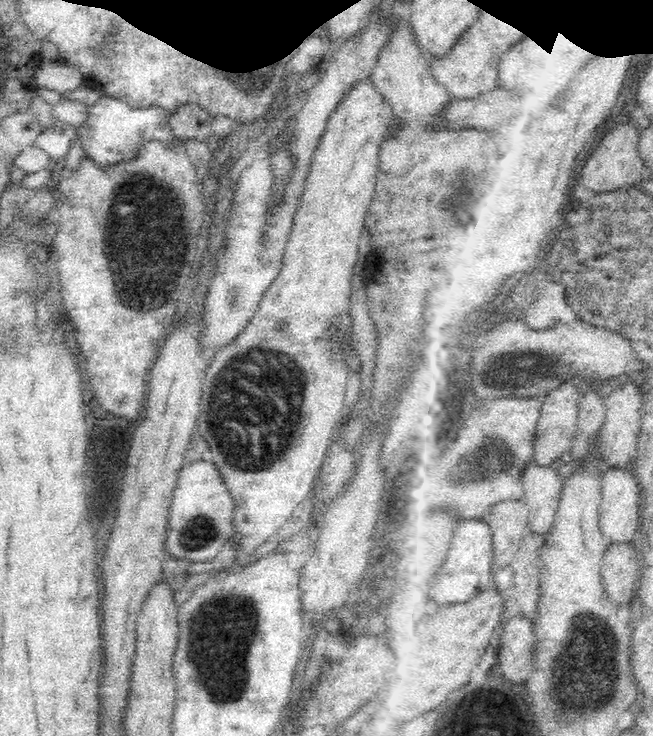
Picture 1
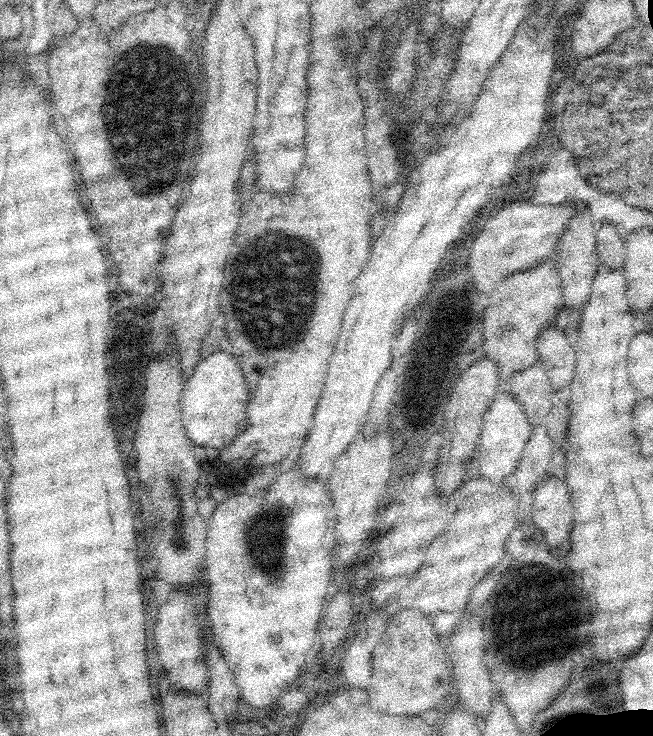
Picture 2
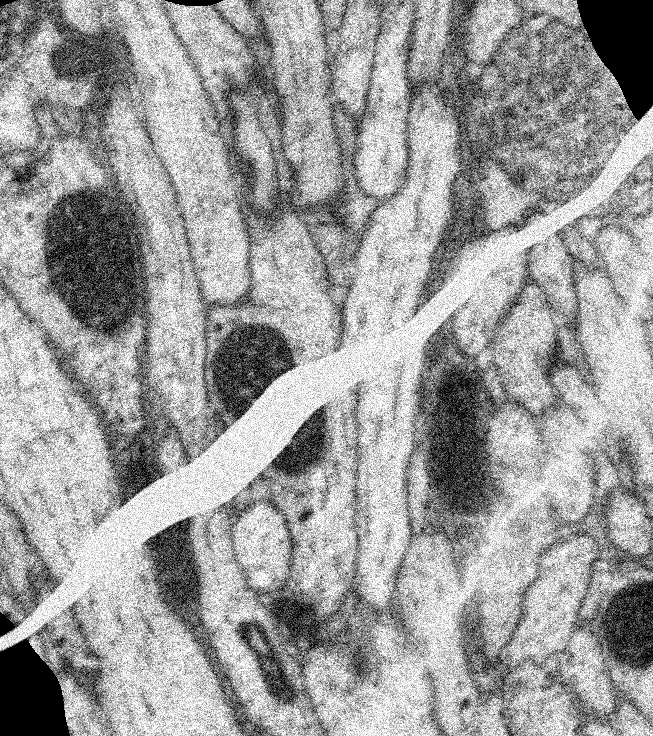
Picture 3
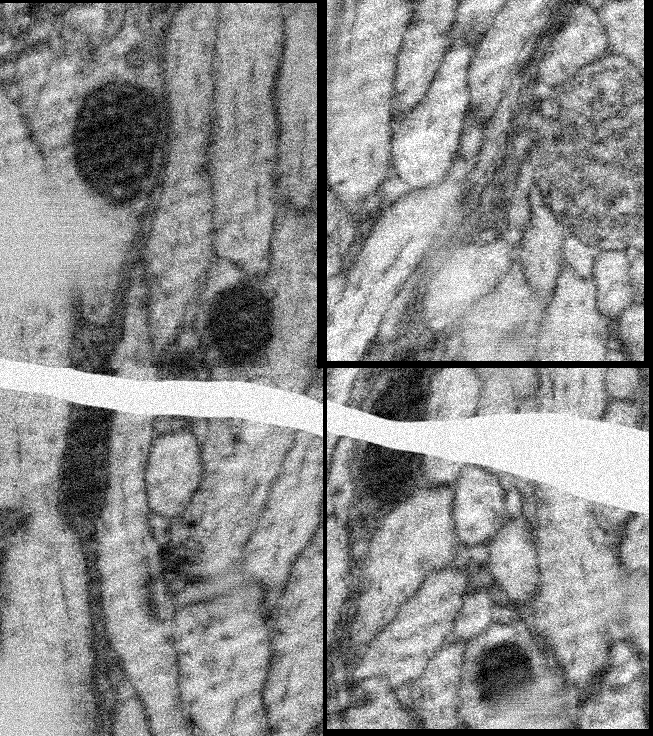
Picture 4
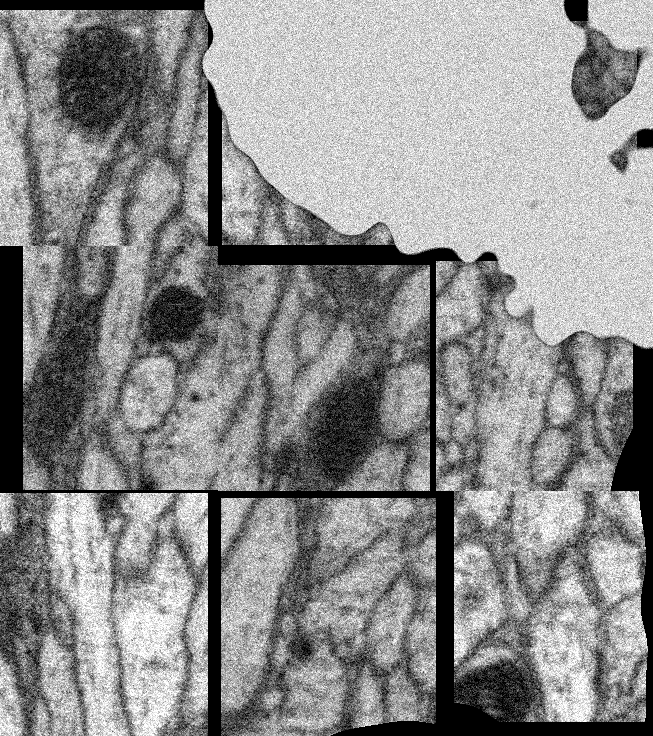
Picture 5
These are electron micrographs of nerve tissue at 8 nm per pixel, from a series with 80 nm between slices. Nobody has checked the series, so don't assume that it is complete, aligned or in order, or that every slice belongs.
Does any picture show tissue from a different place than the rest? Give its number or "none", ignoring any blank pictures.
none

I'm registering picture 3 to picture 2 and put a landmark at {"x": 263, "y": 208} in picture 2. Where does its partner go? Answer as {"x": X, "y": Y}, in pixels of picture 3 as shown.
{"x": 220, "y": 307}

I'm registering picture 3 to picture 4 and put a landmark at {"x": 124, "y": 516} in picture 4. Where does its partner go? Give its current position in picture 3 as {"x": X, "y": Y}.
{"x": 226, "y": 607}

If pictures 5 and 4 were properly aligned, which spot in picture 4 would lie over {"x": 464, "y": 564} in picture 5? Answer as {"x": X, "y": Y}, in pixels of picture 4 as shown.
{"x": 501, "y": 630}

